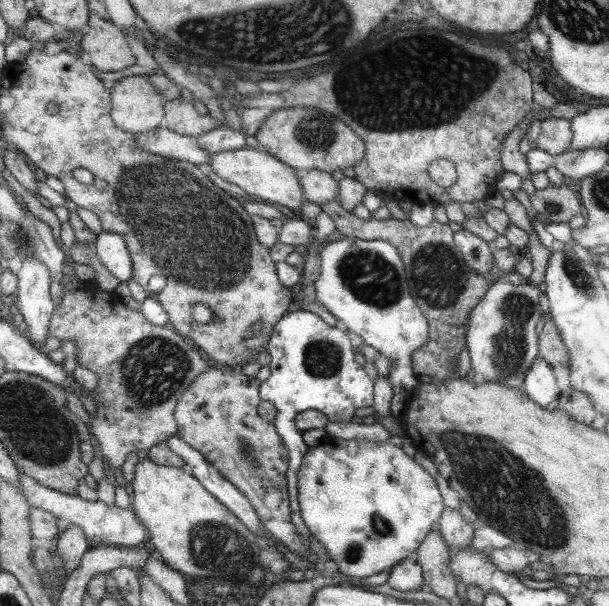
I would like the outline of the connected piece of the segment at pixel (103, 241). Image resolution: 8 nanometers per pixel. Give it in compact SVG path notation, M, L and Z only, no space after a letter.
M113 232L97 235L96 251L102 265L120 282L128 282L133 277L133 266L124 237Z

